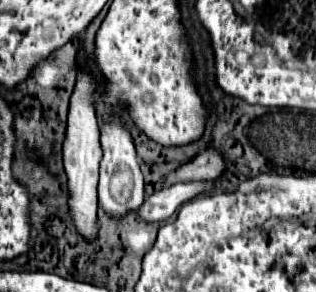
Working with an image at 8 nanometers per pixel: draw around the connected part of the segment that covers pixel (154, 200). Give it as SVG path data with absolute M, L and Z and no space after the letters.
M206 181L206 183L178 183L178 185L172 185L172 187L164 187L164 189L152 193L150 197L146 197L136 213L140 215L142 221L148 221L148 223L166 221L176 213L176 209L182 203L190 201L192 197L196 197L198 193L202 193L210 185L212 185L212 181Z

